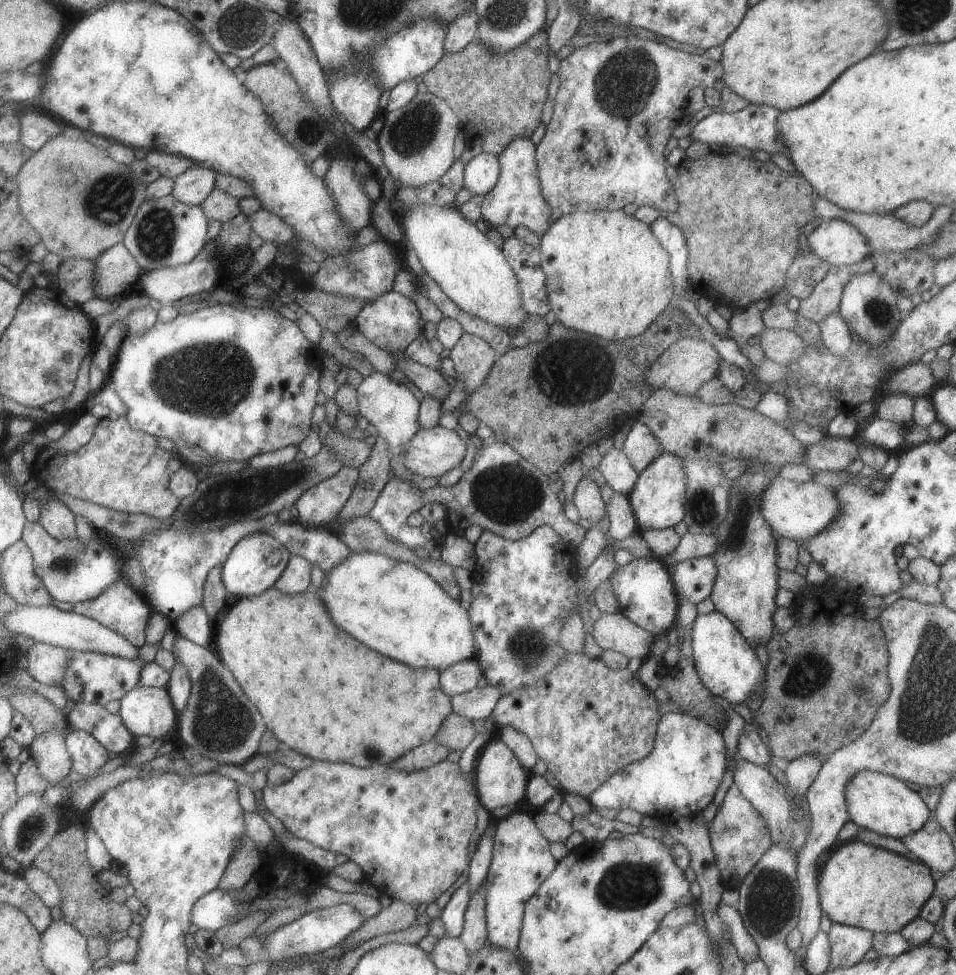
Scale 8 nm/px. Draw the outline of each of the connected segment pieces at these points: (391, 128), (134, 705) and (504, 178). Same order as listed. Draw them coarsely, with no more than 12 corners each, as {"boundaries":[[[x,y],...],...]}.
{"boundaries":[[[430,93],[382,112],[376,142],[402,187],[453,162],[455,114]],[[139,684],[117,715],[134,739],[178,722],[166,688]],[[513,138],[483,196],[488,228],[524,227],[541,238],[551,208],[535,146]]]}

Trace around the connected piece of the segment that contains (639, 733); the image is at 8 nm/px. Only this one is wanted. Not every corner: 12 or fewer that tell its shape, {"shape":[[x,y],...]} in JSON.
{"shape":[[565,652],[489,719],[588,799],[653,750],[636,672]]}

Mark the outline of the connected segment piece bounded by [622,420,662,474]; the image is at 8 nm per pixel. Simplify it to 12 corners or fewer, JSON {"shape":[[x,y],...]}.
{"shape":[[634,420],[622,449],[638,474],[661,454],[661,444]]}

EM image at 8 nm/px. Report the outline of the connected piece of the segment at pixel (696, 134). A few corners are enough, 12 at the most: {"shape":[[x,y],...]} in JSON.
{"shape":[[747,104],[689,130],[694,142],[787,156],[779,111]]}

